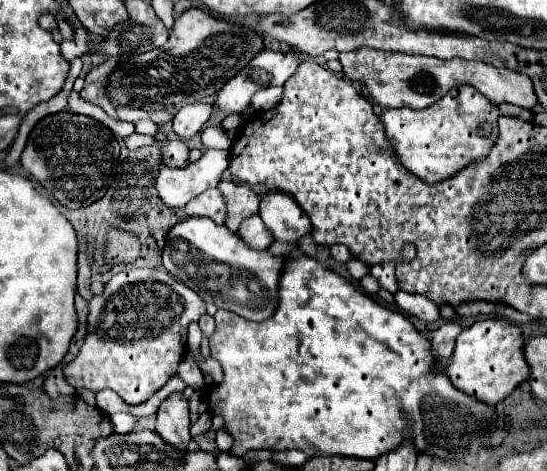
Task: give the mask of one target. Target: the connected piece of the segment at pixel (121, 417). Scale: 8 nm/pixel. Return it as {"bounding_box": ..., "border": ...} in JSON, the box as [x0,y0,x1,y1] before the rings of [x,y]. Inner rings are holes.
{"bounding_box":[110,412,138,434],"border":[[[116,412],[116,414],[110,414],[110,420],[112,420],[112,428],[116,434],[128,434],[136,428],[138,424],[138,418],[128,414],[128,412]]]}

